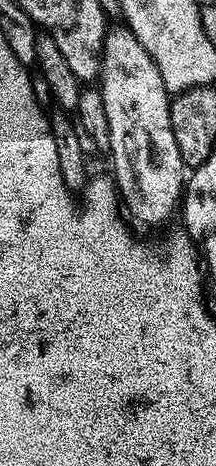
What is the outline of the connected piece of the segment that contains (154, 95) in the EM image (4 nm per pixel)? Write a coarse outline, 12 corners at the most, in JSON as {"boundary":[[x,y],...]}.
{"boundary":[[125,25],[100,90],[125,210],[162,223],[184,195],[172,98]]}

